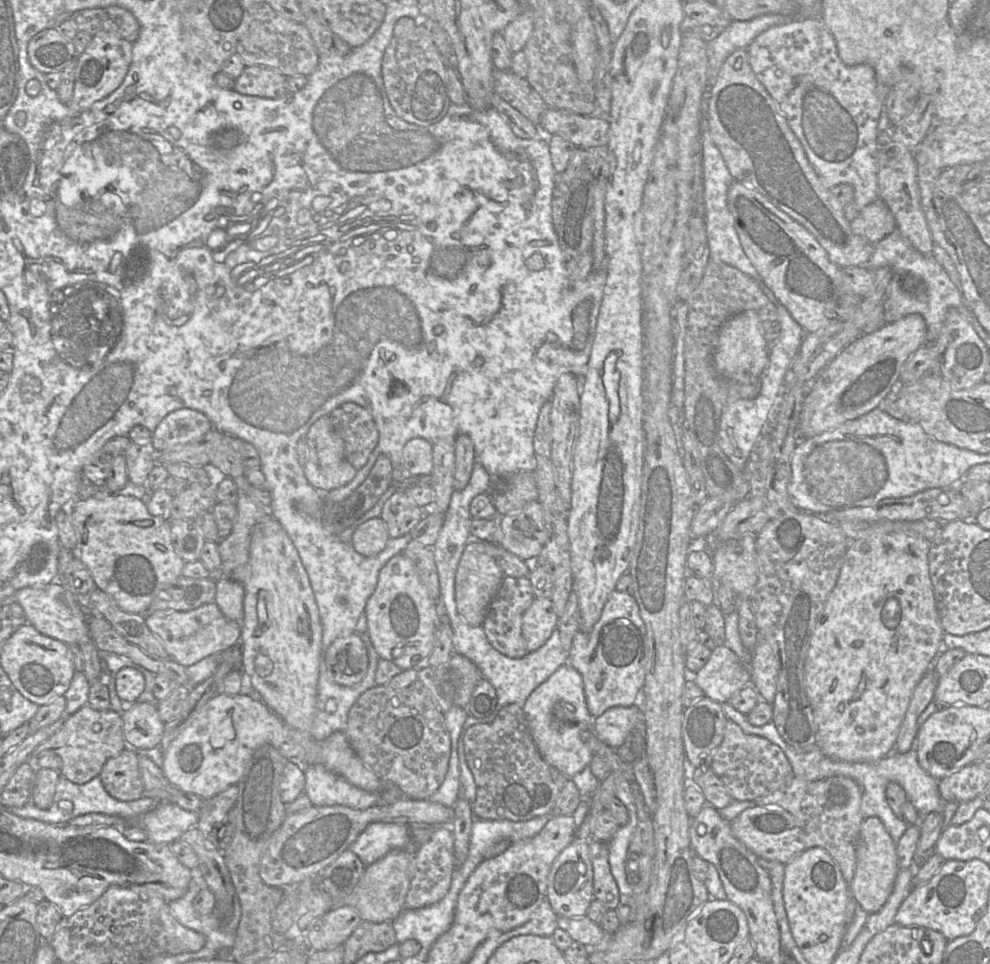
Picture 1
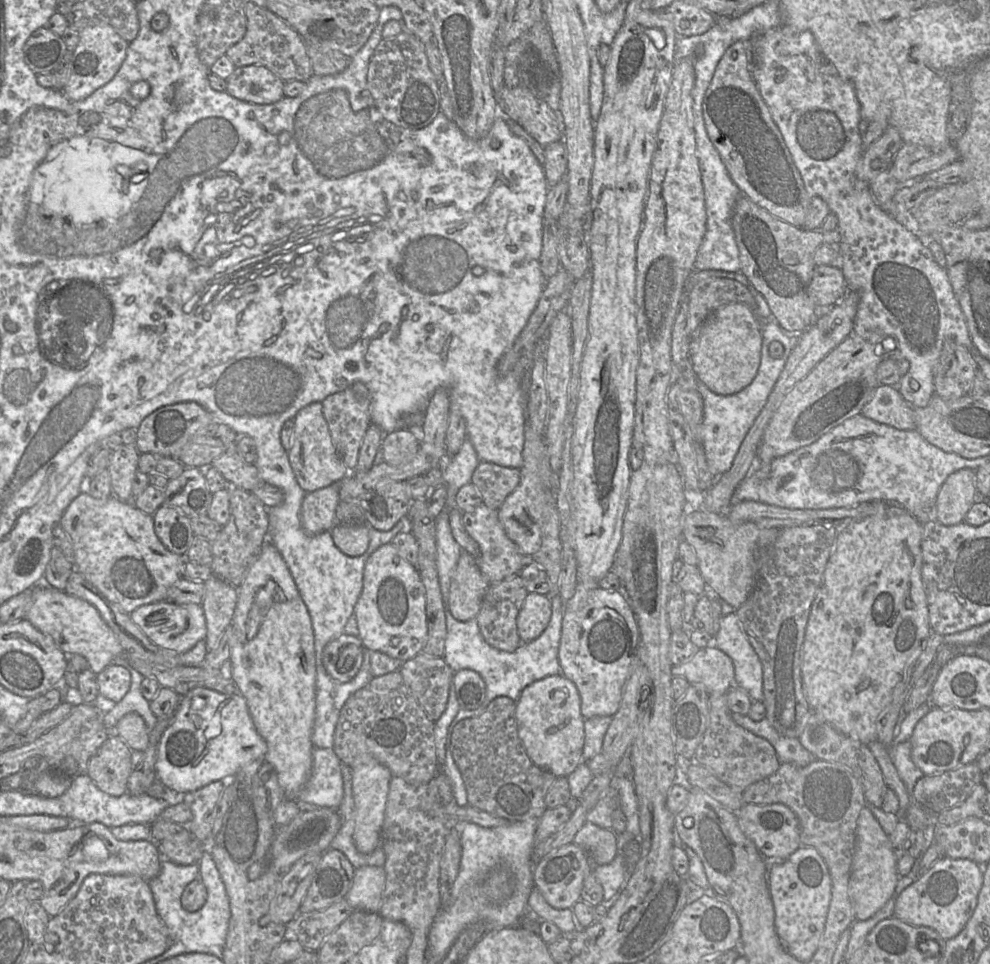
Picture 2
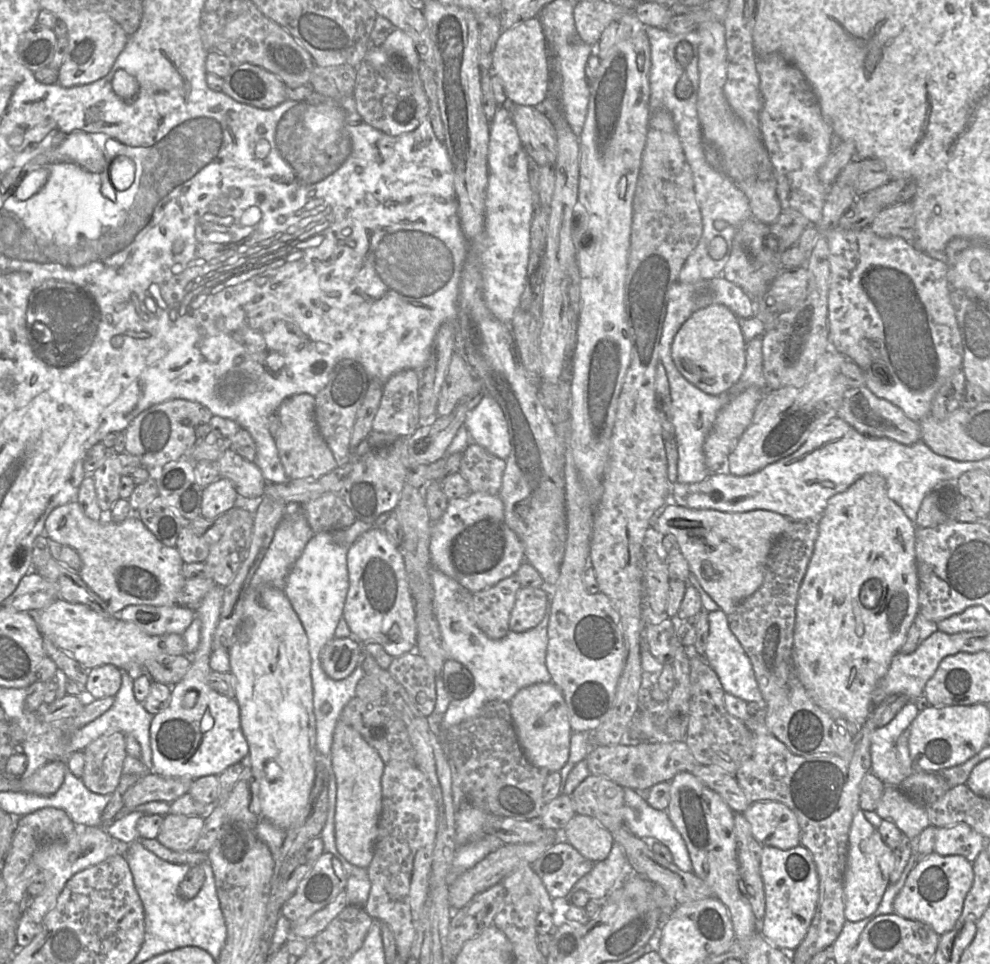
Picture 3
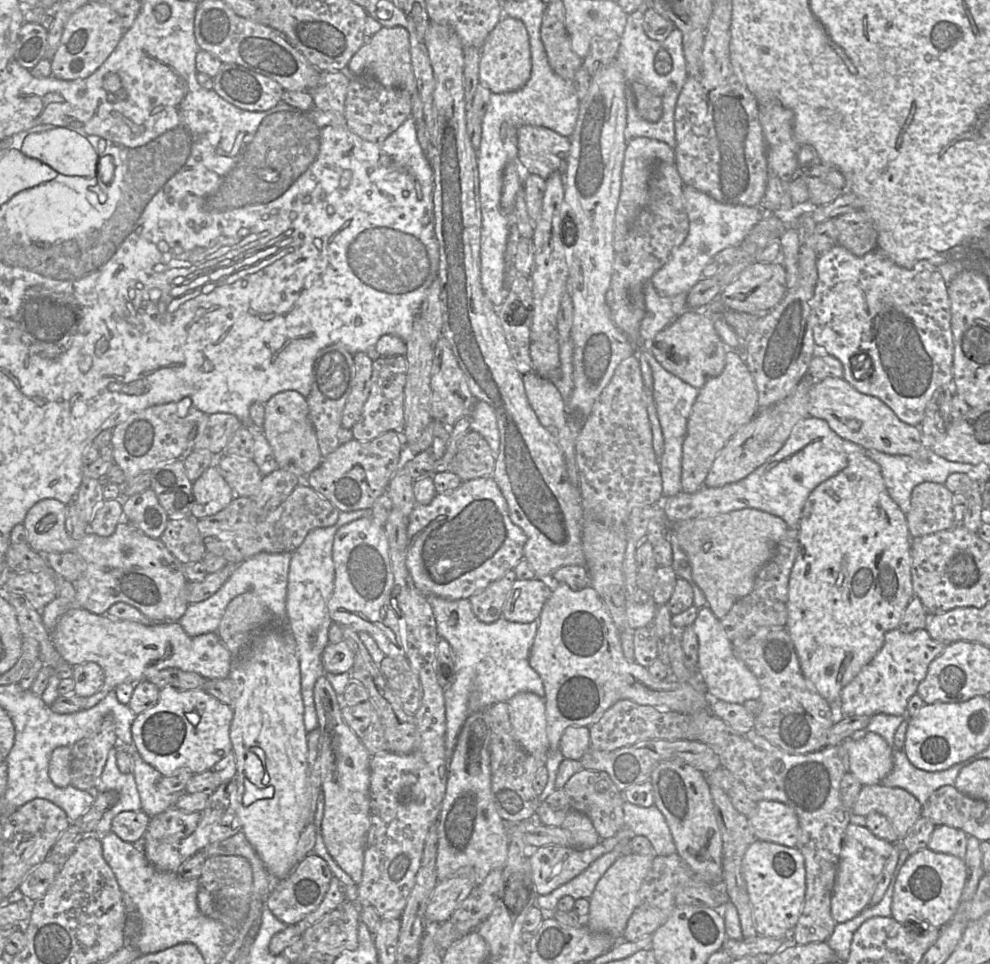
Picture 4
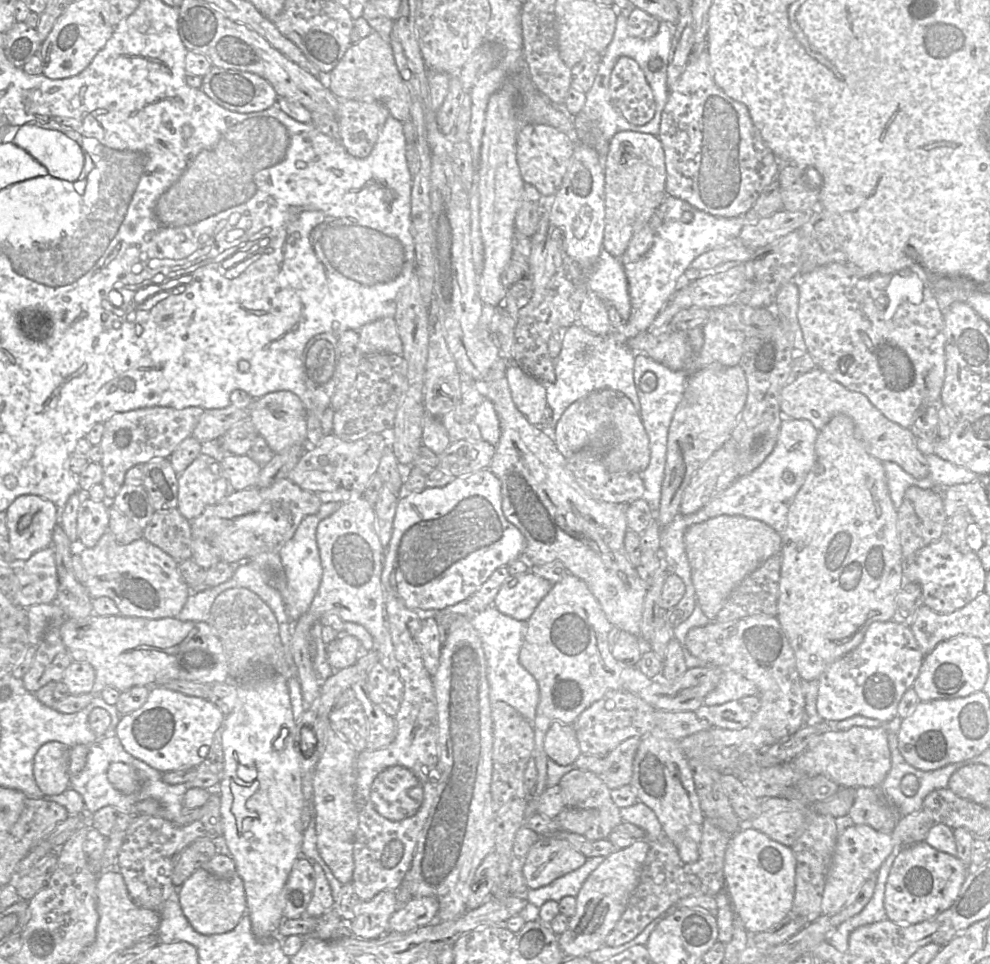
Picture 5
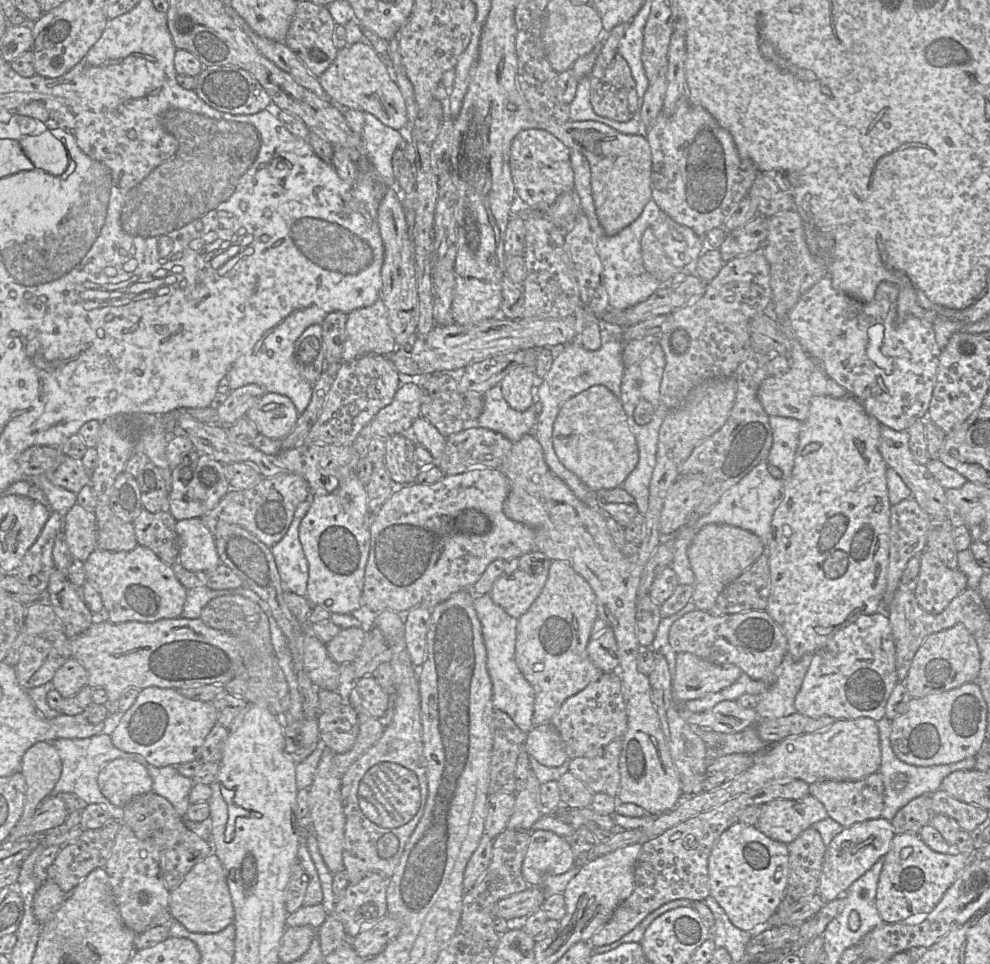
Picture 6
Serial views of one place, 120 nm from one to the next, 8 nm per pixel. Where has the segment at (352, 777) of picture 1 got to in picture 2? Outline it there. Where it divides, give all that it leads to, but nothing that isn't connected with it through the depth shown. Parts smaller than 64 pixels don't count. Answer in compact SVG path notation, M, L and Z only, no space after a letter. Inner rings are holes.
M195 687L181 697L171 724L161 736L156 775L178 793L196 791L211 782L231 779L244 766L267 752L241 695L225 695L206 687Z

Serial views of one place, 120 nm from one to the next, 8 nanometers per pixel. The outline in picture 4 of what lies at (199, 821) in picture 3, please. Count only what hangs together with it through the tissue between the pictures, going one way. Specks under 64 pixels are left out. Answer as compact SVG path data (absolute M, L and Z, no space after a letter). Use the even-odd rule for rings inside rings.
M171 807L151 817L148 833L157 839L178 841L191 835L202 816L202 812L185 812Z

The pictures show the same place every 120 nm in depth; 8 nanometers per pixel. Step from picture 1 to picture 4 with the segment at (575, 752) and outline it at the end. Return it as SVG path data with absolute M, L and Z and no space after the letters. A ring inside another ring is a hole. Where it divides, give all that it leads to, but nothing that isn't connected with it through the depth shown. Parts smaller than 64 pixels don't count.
M520 692L507 704L517 742L536 759L547 760L549 740L543 697L531 692Z

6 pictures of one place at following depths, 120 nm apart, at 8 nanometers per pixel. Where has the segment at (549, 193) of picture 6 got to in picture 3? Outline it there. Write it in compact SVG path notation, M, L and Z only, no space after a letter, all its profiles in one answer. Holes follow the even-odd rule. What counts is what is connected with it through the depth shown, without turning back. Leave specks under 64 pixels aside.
M503 104L508 108L522 146L540 167L554 165L557 157L557 134L549 116L534 106Z

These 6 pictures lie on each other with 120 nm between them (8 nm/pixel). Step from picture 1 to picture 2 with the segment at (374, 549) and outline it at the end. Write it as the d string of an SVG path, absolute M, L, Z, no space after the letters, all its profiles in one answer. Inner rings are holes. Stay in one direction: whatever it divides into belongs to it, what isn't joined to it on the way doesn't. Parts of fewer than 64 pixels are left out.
M367 523L335 525L330 533L334 544L346 555L360 556L368 549L370 539Z

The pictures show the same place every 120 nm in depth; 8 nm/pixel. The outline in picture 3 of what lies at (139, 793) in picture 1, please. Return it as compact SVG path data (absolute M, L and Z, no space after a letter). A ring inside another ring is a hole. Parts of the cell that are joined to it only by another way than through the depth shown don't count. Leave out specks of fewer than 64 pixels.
M119 731L102 735L83 753L81 779L85 786L94 793L113 794L123 775L123 762L127 756L125 735Z

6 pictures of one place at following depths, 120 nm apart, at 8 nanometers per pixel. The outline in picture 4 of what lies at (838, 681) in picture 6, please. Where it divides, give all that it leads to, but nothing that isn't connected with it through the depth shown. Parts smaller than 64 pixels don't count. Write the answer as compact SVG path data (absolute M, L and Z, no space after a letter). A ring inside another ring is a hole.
M899 628L888 631L884 643L874 658L846 685L840 695L843 717L887 714L905 716L909 699L928 672L929 664L948 644L933 640L925 629L904 633Z

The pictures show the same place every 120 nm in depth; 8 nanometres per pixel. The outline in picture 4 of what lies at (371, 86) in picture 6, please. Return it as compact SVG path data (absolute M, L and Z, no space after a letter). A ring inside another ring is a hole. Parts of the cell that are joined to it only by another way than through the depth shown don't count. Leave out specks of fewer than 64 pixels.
M383 27L357 51L350 60L346 72L350 76L369 76L385 87L394 88L411 95L415 91L410 50L410 35L404 27Z

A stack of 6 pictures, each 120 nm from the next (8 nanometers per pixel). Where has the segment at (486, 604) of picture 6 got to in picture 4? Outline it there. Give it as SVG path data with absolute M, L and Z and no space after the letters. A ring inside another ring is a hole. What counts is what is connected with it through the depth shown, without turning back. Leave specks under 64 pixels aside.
M427 594L426 597L433 611L437 633L450 645L456 666L454 683L446 692L442 692L446 709L445 747L448 763L448 755L451 757L453 754L458 733L470 716L481 714L495 703L508 702L520 692L544 696L543 682L529 664L539 619L523 624L501 617L486 624L474 615L468 599L447 600L433 594ZM453 613L457 614L455 625L449 624Z

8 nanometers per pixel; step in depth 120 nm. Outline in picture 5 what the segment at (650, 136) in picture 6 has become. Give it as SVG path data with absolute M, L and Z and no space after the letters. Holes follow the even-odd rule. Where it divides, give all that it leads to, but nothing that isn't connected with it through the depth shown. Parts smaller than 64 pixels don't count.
M706 41L693 47L688 63L671 88L662 112L658 139L665 154L666 195L684 200L716 217L734 218L747 213L782 167L755 127L747 107L729 97L715 83Z

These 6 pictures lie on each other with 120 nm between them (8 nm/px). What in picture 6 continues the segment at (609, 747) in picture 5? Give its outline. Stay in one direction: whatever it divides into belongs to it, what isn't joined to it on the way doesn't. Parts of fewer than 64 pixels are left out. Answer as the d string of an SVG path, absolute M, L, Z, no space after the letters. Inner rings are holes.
M604 672L598 680L566 699L551 718L550 724L556 728L567 747L569 758L601 755L606 745L615 739L621 739L627 730L627 711L619 678L613 672Z

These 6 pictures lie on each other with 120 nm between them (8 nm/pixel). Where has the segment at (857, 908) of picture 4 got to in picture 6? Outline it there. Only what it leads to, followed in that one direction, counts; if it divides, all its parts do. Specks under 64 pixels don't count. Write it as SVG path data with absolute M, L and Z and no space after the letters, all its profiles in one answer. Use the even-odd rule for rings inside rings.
M883 818L867 820L844 828L826 848L818 893L825 903L843 895L850 885L865 874L889 851L895 836L891 822Z

